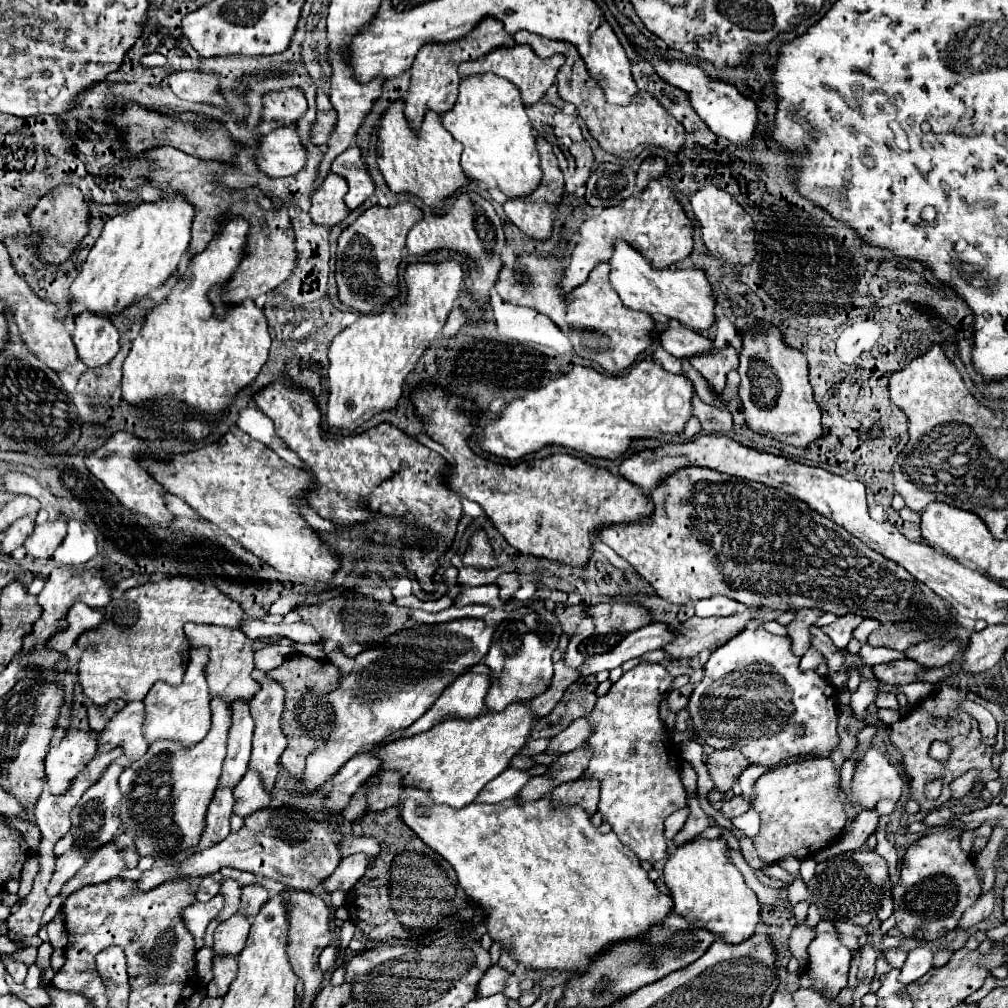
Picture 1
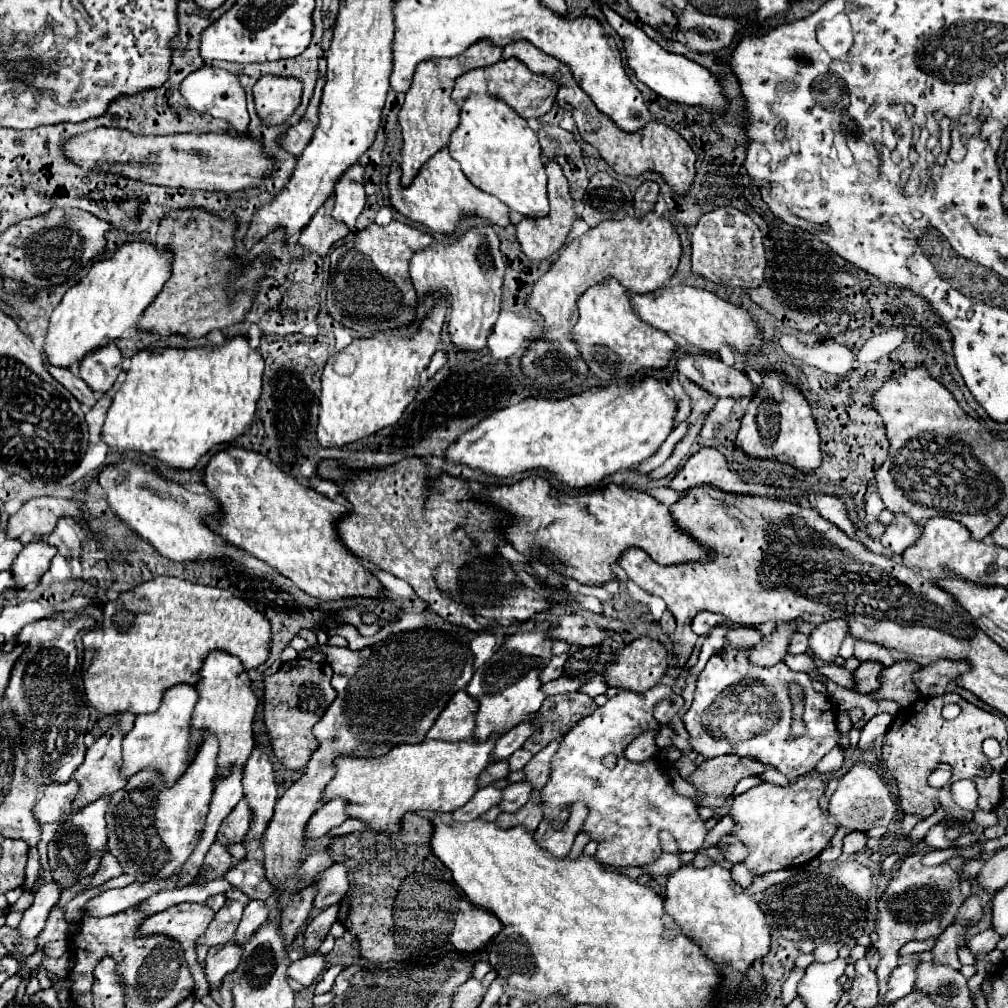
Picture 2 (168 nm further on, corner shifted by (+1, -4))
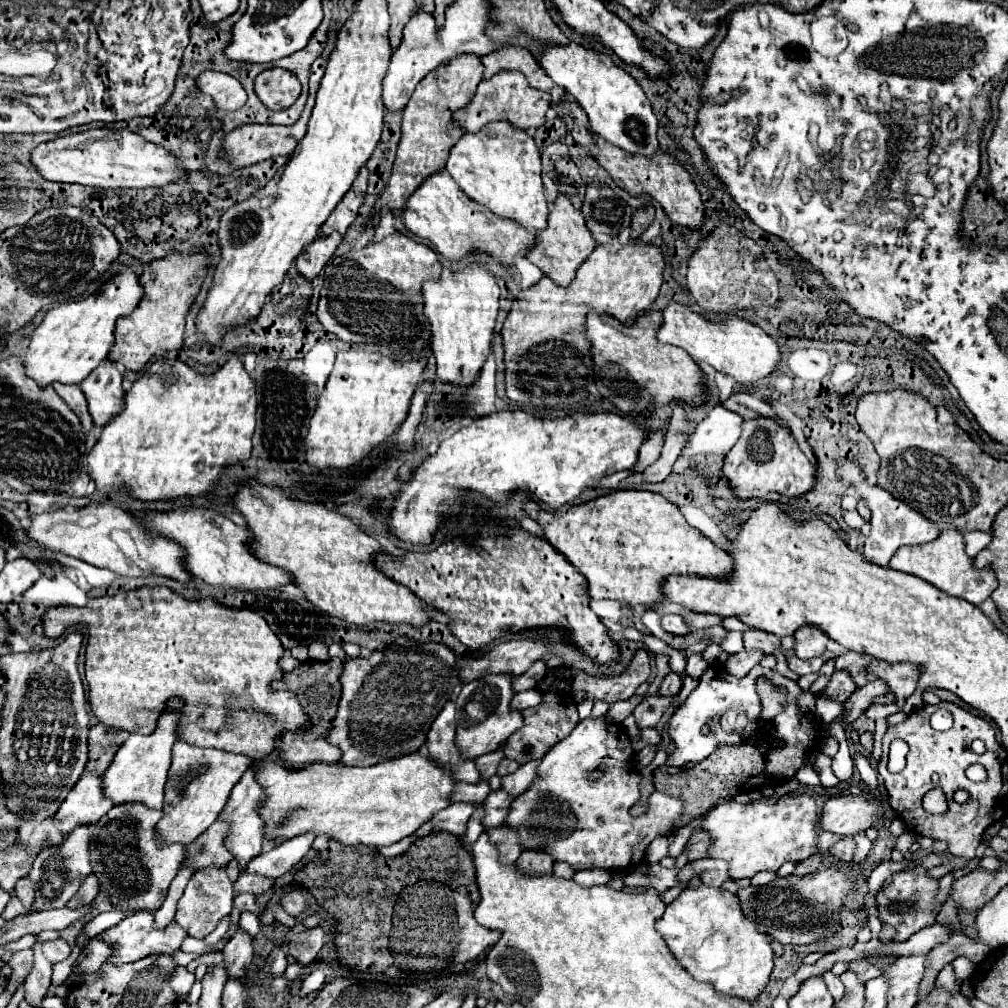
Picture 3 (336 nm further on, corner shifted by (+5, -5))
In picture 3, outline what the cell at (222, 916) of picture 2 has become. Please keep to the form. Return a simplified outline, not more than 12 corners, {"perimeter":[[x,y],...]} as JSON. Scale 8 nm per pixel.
{"perimeter":[[188,938],[190,942],[182,942],[182,952],[206,954],[210,948],[198,940]]}

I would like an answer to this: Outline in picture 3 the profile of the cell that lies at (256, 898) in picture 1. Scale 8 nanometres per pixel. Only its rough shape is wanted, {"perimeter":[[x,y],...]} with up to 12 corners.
{"perimeter":[[238,930],[222,948],[224,968],[244,978],[254,948],[246,930]]}

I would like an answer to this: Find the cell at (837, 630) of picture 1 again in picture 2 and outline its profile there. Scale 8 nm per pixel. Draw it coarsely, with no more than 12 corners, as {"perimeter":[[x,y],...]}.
{"perimeter":[[844,619],[820,623],[810,651],[832,663],[848,635]]}

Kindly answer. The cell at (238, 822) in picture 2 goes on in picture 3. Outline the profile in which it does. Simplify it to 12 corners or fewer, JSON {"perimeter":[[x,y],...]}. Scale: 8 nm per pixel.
{"perimeter":[[214,822],[186,846],[196,870],[226,866],[232,854],[224,846],[226,822]]}

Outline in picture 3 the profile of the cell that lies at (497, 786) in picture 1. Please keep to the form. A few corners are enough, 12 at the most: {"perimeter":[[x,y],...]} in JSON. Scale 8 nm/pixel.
{"perimeter":[[450,804],[432,816],[432,832],[462,838],[472,804]]}

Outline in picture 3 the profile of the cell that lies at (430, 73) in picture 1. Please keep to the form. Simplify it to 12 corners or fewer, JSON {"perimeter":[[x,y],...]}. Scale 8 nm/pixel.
{"perimeter":[[478,56],[440,64],[402,112],[396,164],[364,226],[402,214],[446,168],[462,134],[452,114],[482,80]]}

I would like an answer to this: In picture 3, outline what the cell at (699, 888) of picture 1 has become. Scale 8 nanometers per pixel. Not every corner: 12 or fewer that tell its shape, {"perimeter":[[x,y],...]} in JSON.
{"perimeter":[[706,884],[656,930],[696,980],[752,1002],[774,968],[770,940],[736,894]]}

